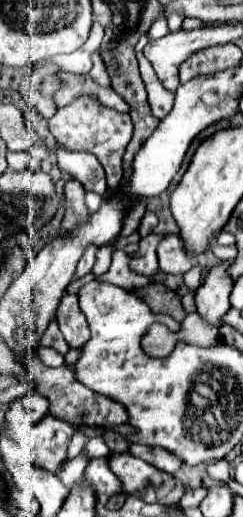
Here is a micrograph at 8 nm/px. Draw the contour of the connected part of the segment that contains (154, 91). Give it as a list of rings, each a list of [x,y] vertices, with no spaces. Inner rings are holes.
[[[137,53],[137,59],[139,59],[139,71],[141,71],[141,77],[143,77],[145,85],[147,85],[151,111],[153,111],[153,115],[155,115],[157,119],[163,119],[163,117],[171,111],[173,101],[175,101],[175,95],[173,95],[171,91],[167,91],[167,89],[159,83],[159,79],[157,79],[157,75],[155,75],[151,63],[145,59],[143,53]]]

